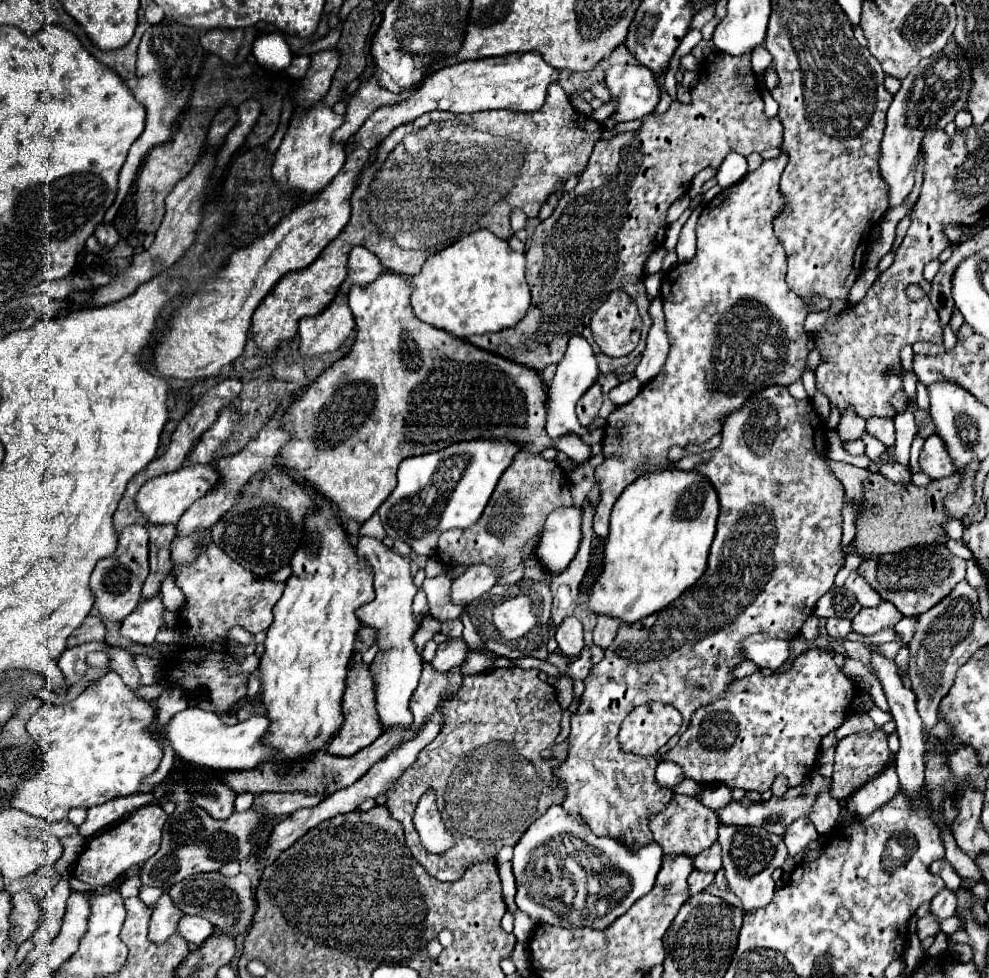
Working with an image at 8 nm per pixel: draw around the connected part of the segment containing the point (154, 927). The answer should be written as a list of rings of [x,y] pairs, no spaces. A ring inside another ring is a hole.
[[[163,893],[149,921],[149,939],[159,945],[165,943],[165,939],[169,939],[175,933],[179,917],[181,917],[181,911],[173,905],[169,895]]]

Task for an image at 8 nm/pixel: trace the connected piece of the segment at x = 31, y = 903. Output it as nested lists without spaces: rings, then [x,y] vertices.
[[[17,891],[11,903],[13,903],[11,939],[23,943],[39,929],[43,919],[43,907],[41,901],[37,901],[35,895],[31,895],[29,891]]]

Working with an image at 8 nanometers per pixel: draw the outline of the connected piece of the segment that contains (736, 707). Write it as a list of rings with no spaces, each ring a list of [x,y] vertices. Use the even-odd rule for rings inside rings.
[[[809,649],[793,661],[791,671],[777,673],[771,677],[763,677],[761,673],[755,673],[745,679],[739,679],[729,687],[729,693],[723,699],[719,699],[717,703],[705,705],[703,709],[697,709],[689,723],[689,729],[683,733],[683,739],[675,745],[671,753],[665,753],[663,757],[665,761],[673,761],[681,765],[683,773],[689,779],[703,785],[721,783],[721,785],[727,785],[729,789],[765,793],[771,789],[775,777],[783,773],[787,775],[789,785],[795,787],[815,767],[819,757],[821,737],[841,727],[841,723],[845,721],[855,693],[857,689],[853,681],[847,679],[841,673],[841,669],[835,665],[833,651]]]

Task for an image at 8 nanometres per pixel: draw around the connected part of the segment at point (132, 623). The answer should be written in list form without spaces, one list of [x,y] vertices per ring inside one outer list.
[[[161,595],[155,599],[147,599],[145,603],[137,605],[137,609],[125,617],[121,625],[121,635],[125,639],[131,639],[141,645],[151,645],[155,641],[155,635],[165,625],[165,605],[161,603]]]

